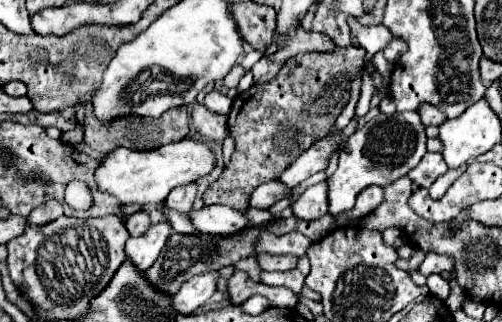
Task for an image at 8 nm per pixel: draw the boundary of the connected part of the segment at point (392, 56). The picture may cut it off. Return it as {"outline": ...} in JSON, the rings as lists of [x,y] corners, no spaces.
{"outline":[[[394,38],[386,48],[384,48],[384,58],[390,66],[394,66],[398,62],[398,56],[402,56],[402,52],[406,52],[406,44],[404,40],[398,40]]]}

